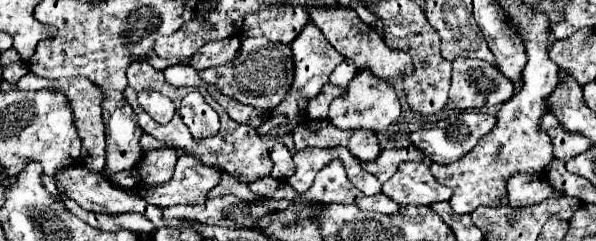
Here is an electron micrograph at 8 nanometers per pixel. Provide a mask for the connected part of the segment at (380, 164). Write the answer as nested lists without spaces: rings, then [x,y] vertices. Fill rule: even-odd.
[[[405,147],[405,149],[389,149],[389,151],[381,151],[379,159],[375,159],[375,163],[365,163],[363,169],[373,173],[381,183],[385,183],[401,163],[405,161],[425,161],[425,155],[423,151],[419,151],[419,147]]]

